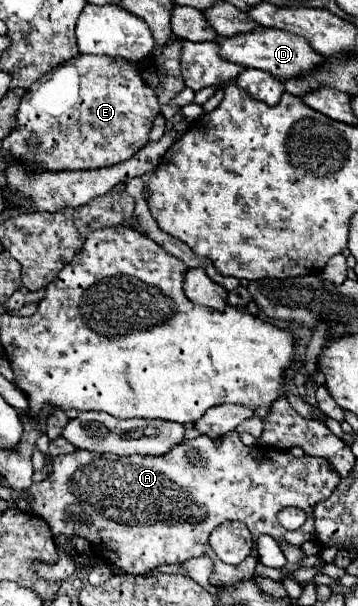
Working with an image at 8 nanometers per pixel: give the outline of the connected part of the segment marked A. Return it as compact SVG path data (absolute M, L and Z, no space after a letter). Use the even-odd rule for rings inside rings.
M232 430L230 434L222 436L222 444L216 446L210 438L198 436L194 440L186 440L174 450L166 452L164 456L118 456L118 454L96 454L88 450L76 450L70 454L60 454L52 458L54 470L52 474L34 486L34 514L42 516L50 528L64 528L64 530L76 530L76 534L82 534L84 538L90 538L90 544L96 546L98 558L126 570L128 574L146 574L148 570L162 566L162 564L182 564L190 558L208 554L214 560L214 572L210 576L210 582L214 586L238 582L242 578L250 578L254 574L254 566L258 560L256 540L260 534L270 534L274 540L286 540L288 544L300 546L306 540L314 540L314 520L312 512L314 506L320 500L326 500L334 488L340 482L340 476L336 470L330 468L326 460L314 458L314 456L302 456L294 458L290 452L278 452L278 450L264 450L262 446L248 448L240 442L238 432ZM188 448L198 448L204 456L204 464L200 468L194 468L186 460ZM70 504L78 504L86 516L90 516L90 522L70 518L66 512ZM284 506L296 506L306 512L306 522L302 528L288 532L280 526L276 514ZM226 520L238 520L248 526L252 532L254 548L250 552L250 558L240 562L238 566L224 564L218 560L216 552L208 544L210 532L226 522Z

